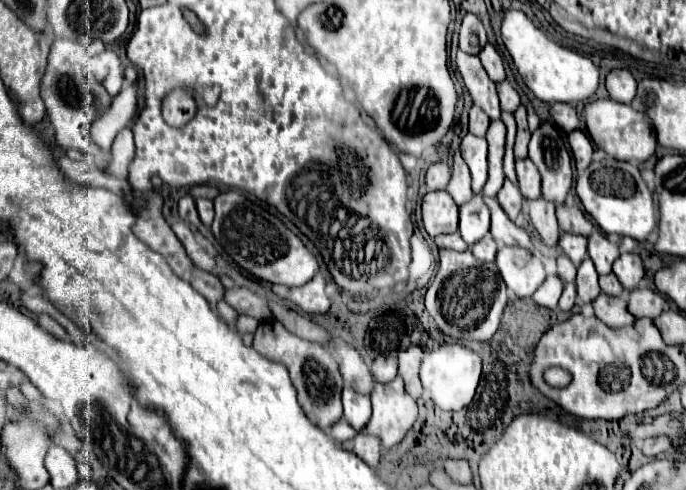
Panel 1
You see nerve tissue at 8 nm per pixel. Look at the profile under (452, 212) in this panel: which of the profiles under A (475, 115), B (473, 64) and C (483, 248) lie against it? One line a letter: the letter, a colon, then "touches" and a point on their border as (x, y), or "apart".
A: apart
B: apart
C: apart

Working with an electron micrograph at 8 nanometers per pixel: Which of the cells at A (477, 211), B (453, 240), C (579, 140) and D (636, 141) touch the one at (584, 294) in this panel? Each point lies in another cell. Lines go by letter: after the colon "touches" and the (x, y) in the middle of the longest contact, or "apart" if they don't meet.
A: apart
B: apart
C: apart
D: apart

